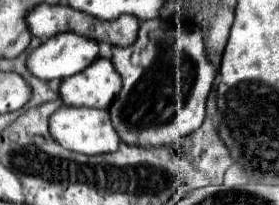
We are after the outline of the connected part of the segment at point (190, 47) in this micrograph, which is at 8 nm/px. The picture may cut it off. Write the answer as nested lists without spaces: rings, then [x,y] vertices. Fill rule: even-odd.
[[[142,21],[132,47],[112,47],[112,63],[122,79],[122,89],[108,111],[122,143],[136,147],[172,145],[202,125],[216,67],[204,53],[200,29],[188,27],[176,33],[168,21]]]

